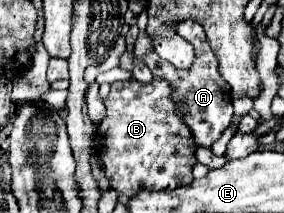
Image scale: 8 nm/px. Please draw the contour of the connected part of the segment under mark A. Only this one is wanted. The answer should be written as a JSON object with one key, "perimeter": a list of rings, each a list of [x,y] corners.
{"perimeter":[[[183,20],[179,26],[177,26],[177,34],[181,38],[185,38],[187,42],[191,42],[195,46],[195,60],[193,60],[193,66],[187,68],[187,70],[179,70],[175,68],[173,64],[169,64],[167,60],[161,60],[155,50],[147,52],[143,56],[145,64],[149,66],[149,70],[153,72],[155,78],[165,78],[171,82],[173,90],[175,90],[175,98],[181,100],[181,112],[183,112],[183,118],[185,122],[189,124],[189,128],[193,130],[195,134],[195,142],[199,146],[205,146],[205,148],[211,148],[211,144],[215,140],[219,140],[219,136],[225,132],[225,128],[229,126],[231,122],[231,116],[233,116],[233,104],[231,104],[231,98],[229,98],[229,90],[227,90],[227,82],[221,80],[221,74],[219,74],[219,62],[217,62],[217,56],[213,54],[211,46],[207,44],[207,38],[205,38],[205,32],[203,32],[203,26],[193,22],[193,20]]]}

